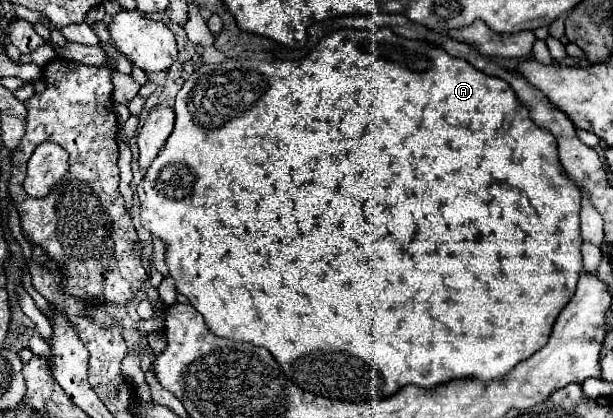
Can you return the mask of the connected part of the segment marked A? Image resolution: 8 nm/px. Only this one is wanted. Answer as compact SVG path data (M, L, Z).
M353 16L329 18L329 20L317 22L315 26L309 28L307 44L299 50L297 60L277 60L277 62L227 60L227 62L221 62L221 64L215 64L215 66L211 66L211 64L201 66L199 70L195 70L185 80L183 88L179 90L179 94L175 98L173 110L175 110L175 128L173 128L171 136L167 138L167 144L163 146L159 156L149 166L145 178L137 186L137 194L139 194L139 202L141 202L141 224L153 236L159 236L165 242L165 246L167 246L165 262L169 266L169 274L175 280L175 288L177 288L177 292L185 294L189 298L189 302L203 314L207 326L217 336L225 336L225 338L231 338L231 340L247 340L251 344L265 346L275 356L275 360L279 362L279 366L287 374L287 378L293 380L297 386L301 386L307 392L313 392L313 394L319 394L319 396L325 396L325 398L331 398L331 400L373 402L373 400L381 400L381 398L395 394L401 386L407 386L407 384L415 384L415 386L421 386L421 388L427 390L427 388L433 388L433 386L439 386L439 384L445 384L445 382L451 382L451 380L461 380L461 378L477 378L481 382L499 380L511 368L515 368L519 362L527 360L531 354L535 354L539 348L543 348L547 344L547 338L551 334L551 328L553 328L559 312L575 294L577 280L583 272L583 260L581 260L583 240L581 240L581 234L579 234L581 192L561 168L559 154L557 154L557 142L555 142L553 134L535 126L535 122L529 116L529 110L522 102L519 102L517 94L511 90L511 86L505 80L501 80L497 76L485 76L485 72L473 68L465 60L457 60L457 58L449 56L439 46L429 46L429 44L419 42L419 40L401 38L395 32L391 32L389 28L367 30L365 24L355 20Z

